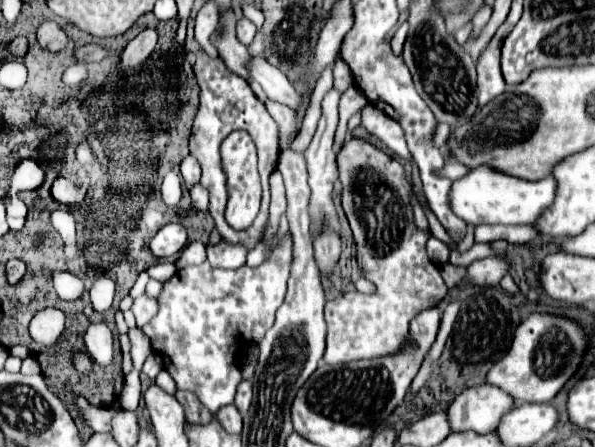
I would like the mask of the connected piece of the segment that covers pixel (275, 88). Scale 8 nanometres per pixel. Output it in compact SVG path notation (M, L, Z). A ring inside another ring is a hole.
M253 56L247 62L247 70L251 72L251 78L261 84L263 92L269 98L279 100L281 104L287 104L289 108L297 108L301 104L301 94L295 92L287 76L275 66L271 66L263 56Z

